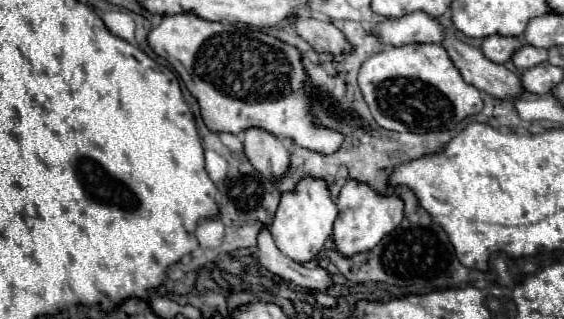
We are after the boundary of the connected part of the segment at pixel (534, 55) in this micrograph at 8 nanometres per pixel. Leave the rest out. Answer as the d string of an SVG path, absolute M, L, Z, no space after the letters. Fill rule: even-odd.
M523 44L519 50L513 52L511 60L513 60L513 64L515 64L519 70L533 68L533 66L537 66L537 64L541 64L541 62L547 60L547 50L539 50L539 48L535 48L535 46Z

